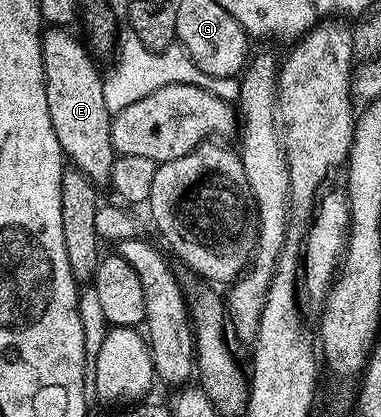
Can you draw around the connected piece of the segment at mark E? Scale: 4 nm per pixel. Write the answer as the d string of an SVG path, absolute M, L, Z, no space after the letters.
M47 28L42 31L43 75L45 76L45 100L49 104L49 124L57 132L57 144L61 144L64 159L69 160L74 169L85 172L92 182L107 184L111 180L111 166L117 157L111 143L112 114L105 108L105 92L101 70L95 67L92 51L71 35L67 28Z

